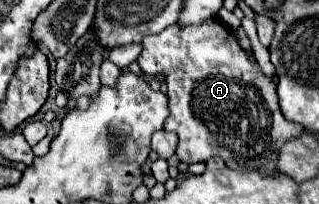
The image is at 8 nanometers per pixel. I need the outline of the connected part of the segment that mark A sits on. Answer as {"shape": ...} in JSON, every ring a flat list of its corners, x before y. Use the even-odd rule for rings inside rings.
{"shape":[[217,19,205,21,199,27,177,29,169,25,157,35,149,35,143,41,143,51,137,59,139,67,147,75,165,73,167,97,169,97,169,117,165,121,165,131,175,131,179,135,177,157,191,165,197,161,207,161,211,157,221,157,229,169,237,171,257,171,261,175,277,175,277,157,283,147,283,139,291,141,303,133,303,127,287,121,281,115,275,83,265,77,257,63,239,47,235,35,223,27]]}

